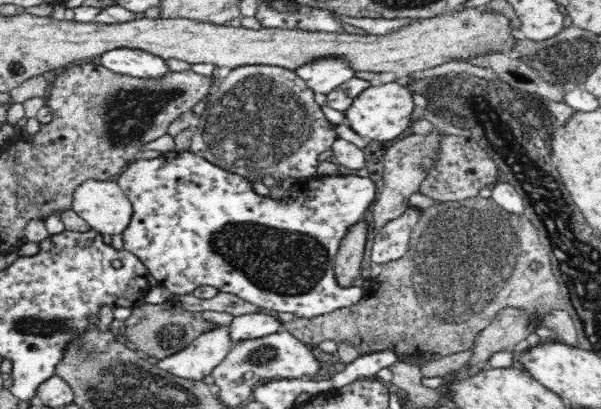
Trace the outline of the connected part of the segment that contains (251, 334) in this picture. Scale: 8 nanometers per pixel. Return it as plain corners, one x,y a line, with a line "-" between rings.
261,312
239,317
234,316
234,320
228,326
232,343
238,340
262,337
274,332
280,332
283,329
280,320
274,319
272,315
264,315

